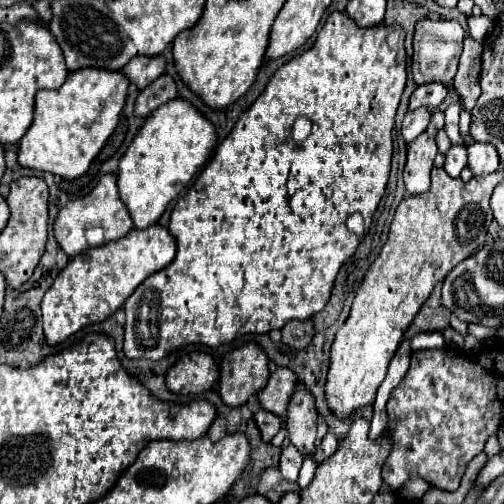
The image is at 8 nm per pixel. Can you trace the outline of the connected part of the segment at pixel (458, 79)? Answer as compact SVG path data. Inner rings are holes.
M467 35L463 41L459 69L457 69L457 75L453 81L453 87L459 93L465 111L471 111L475 107L475 101L479 99L479 93L481 93L481 87L479 87L481 53L483 53L481 43L477 39L473 39L471 35Z

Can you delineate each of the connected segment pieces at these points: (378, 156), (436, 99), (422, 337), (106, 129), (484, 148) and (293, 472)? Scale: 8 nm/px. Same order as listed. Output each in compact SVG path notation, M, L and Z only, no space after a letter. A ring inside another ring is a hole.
M333 11L321 31L317 33L317 39L311 49L305 53L297 55L289 63L281 65L275 75L269 79L265 91L255 99L255 103L239 117L235 123L233 131L227 135L225 141L219 143L215 149L213 159L207 163L205 171L197 177L197 181L191 185L185 197L177 201L177 205L171 211L171 221L169 221L169 231L177 239L177 255L175 259L161 271L149 275L137 289L131 293L131 297L125 301L125 313L127 313L127 323L125 323L125 345L123 353L127 357L147 357L147 359L161 359L165 357L171 349L177 349L185 343L203 343L209 347L217 347L221 343L229 343L241 335L247 333L269 333L273 329L281 329L289 319L309 319L315 313L319 313L329 297L331 289L335 283L335 277L345 261L351 259L355 253L361 237L349 233L345 227L345 221L351 213L361 213L365 219L365 225L371 225L373 213L385 193L385 185L389 179L389 169L391 169L391 153L393 153L393 141L391 141L391 131L395 123L395 111L399 107L401 95L405 91L405 81L407 81L407 55L405 55L405 29L399 25L375 25L375 27L365 27L361 29L355 25L355 21L341 11ZM389 33L397 33L395 47L389 45L387 37ZM299 115L305 115L311 119L313 129L307 141L297 145L291 137L291 127Z
M427 83L427 85L419 85L415 89L415 93L411 95L411 103L409 103L409 111L417 111L421 107L429 109L433 113L433 109L439 109L439 105L443 103L443 99L447 97L449 89L443 83Z
M419 333L413 337L413 349L441 349L445 351L445 341L441 333Z
M85 67L69 73L67 81L59 87L59 91L39 91L35 95L35 119L29 131L23 135L19 143L19 165L37 169L37 171L49 171L53 175L65 177L65 179L77 179L81 177L91 161L97 157L109 135L115 131L119 123L119 113L125 105L129 81L125 81L125 75L121 71L105 71L95 67Z
M471 143L467 147L469 161L467 167L471 169L473 177L483 177L499 169L499 155L489 143Z
M287 443L283 447L283 455L281 455L281 461L279 461L279 469L283 473L283 477L287 481L295 481L299 477L299 469L301 469L301 463L303 463L303 455L297 451L295 445Z

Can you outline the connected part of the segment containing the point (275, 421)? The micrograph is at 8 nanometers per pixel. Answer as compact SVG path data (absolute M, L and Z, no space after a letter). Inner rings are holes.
M259 409L259 411L255 413L255 421L257 421L257 427L261 429L263 439L265 439L267 443L277 435L277 431L279 431L281 425L283 425L283 419L279 419L275 413L269 413L269 411L265 411L265 409Z

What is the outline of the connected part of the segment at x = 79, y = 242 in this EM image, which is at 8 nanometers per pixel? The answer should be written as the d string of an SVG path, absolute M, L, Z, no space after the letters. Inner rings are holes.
M107 173L101 177L101 181L97 183L97 187L87 195L87 197L79 197L69 201L57 215L55 219L55 239L59 243L59 247L69 255L75 257L81 251L89 249L89 243L85 239L85 229L101 225L105 229L105 241L115 241L125 237L131 229L133 229L133 221L129 217L127 207L123 205L121 197L119 197L119 189L117 189L117 177L115 173Z

